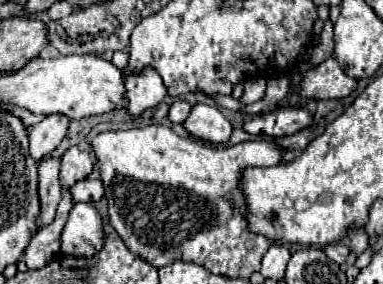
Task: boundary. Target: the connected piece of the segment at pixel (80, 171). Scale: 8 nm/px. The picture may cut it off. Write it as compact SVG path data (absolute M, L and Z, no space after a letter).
M73 146L69 148L63 158L61 158L61 174L59 174L59 180L61 180L61 186L63 190L67 190L71 184L75 184L77 180L83 180L91 174L93 170L93 158L89 152Z

